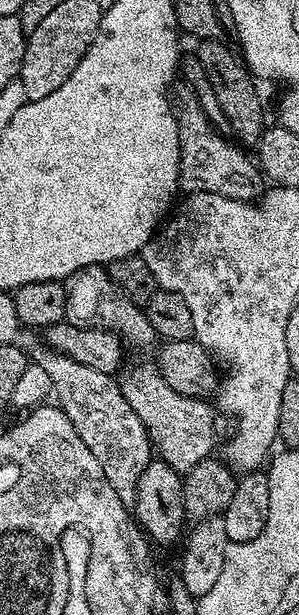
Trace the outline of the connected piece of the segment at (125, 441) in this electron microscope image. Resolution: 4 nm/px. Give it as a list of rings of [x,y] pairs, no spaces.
[[[43,341],[26,344],[25,350],[30,362],[41,365],[41,369],[49,373],[54,402],[63,410],[65,417],[69,417],[73,429],[77,429],[77,437],[85,441],[85,449],[89,449],[89,453],[97,457],[97,465],[101,465],[101,473],[105,473],[105,481],[113,485],[113,493],[117,493],[117,497],[121,497],[123,503],[134,504],[137,481],[141,481],[141,473],[145,473],[145,469],[153,462],[153,448],[141,417],[137,417],[137,413],[133,413],[133,405],[125,401],[125,395],[119,388],[118,378],[115,375],[101,373],[97,369],[89,369],[89,365],[81,365],[79,361],[73,361],[73,357],[65,357],[57,353]]]

